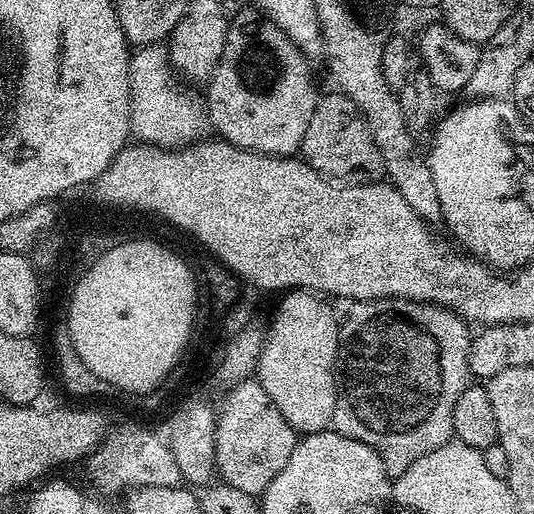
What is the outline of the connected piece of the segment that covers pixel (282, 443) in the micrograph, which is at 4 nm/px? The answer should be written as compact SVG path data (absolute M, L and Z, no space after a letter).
M258 380L236 382L228 390L231 391L223 402L223 410L221 406L218 411L215 423L217 474L226 485L259 496L273 484L281 468L289 464L289 456L295 451L297 431L285 416L281 416L277 404L273 404L269 392L261 388Z

